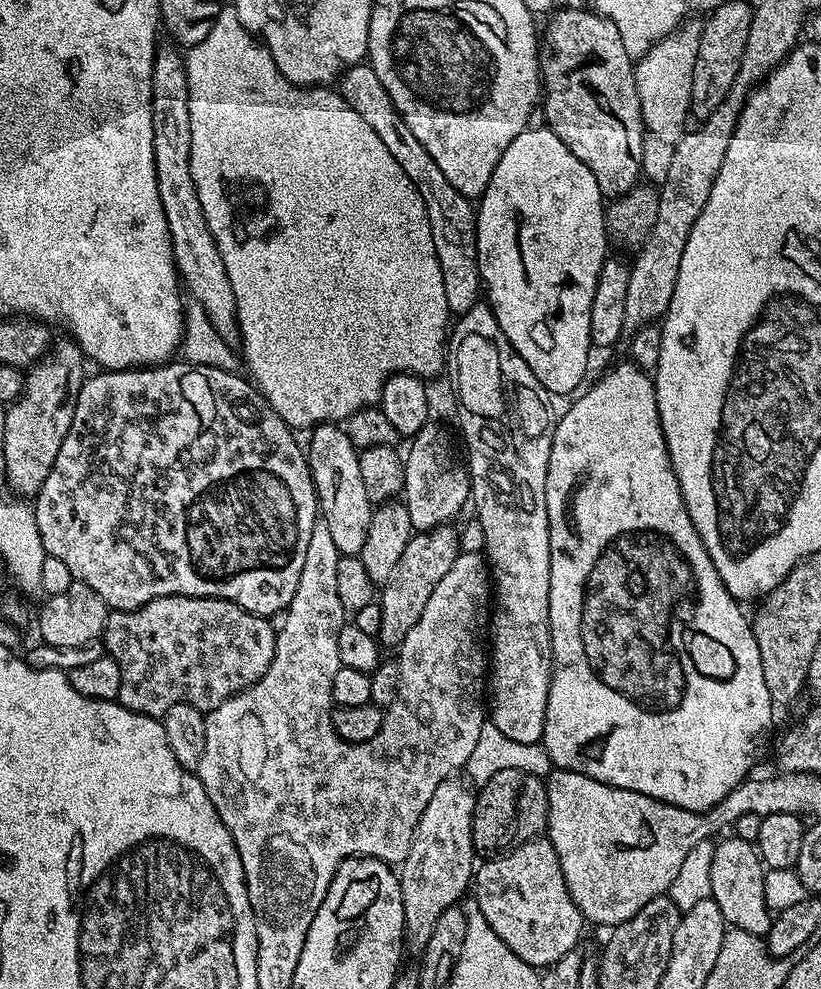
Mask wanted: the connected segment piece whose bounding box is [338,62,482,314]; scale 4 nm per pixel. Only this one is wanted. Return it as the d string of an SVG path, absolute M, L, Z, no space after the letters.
M349 64L339 77L338 91L350 110L359 114L362 122L366 122L366 126L370 126L370 130L382 138L386 150L390 150L394 162L406 170L406 178L414 182L414 190L418 190L422 198L426 206L426 218L430 222L430 238L434 238L434 254L442 270L442 286L446 289L449 313L463 314L470 311L482 296L482 281L476 257L476 213L473 201L450 186L450 182L446 182L446 174L438 170L438 162L426 154L422 142L418 142L418 138L414 138L414 133L410 131L410 126L402 122L394 102L390 102L390 94L386 94L382 82L378 82L378 74L374 74L371 64Z

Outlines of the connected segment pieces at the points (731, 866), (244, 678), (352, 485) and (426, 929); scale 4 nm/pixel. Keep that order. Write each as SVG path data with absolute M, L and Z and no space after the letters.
M735 834L729 840L719 841L713 850L713 862L710 866L711 899L718 902L718 910L722 910L725 925L746 930L746 934L764 938L767 936L773 921L773 913L769 911L763 894L766 869L755 843L743 841Z
M163 596L162 598L154 598L134 610L126 610L125 612L109 611L102 643L105 653L112 656L114 662L118 662L118 670L122 670L122 686L120 687L118 702L123 708L129 708L132 712L157 718L163 717L164 712L170 710L170 706L175 704L189 704L199 708L205 714L211 712L213 708L217 708L222 702L226 702L232 696L237 696L238 693L246 691L250 686L254 686L254 682L258 682L262 678L262 674L266 674L266 670L270 670L270 662L274 658L277 633L274 624L272 628L272 623L271 619L255 616L253 612L242 610L234 602L215 600L209 596Z
M336 422L316 425L309 436L312 437L308 444L306 440L306 455L322 523L330 530L330 538L334 538L334 546L338 546L341 556L359 556L362 546L366 546L366 530L370 530L374 511L372 500L366 498L366 485L362 483L360 452Z
M460 778L443 780L434 790L410 842L410 854L406 854L399 869L400 889L404 903L404 935L409 949L423 953L430 934L434 934L434 922L442 913L461 903L464 891L469 891L474 880L474 853L472 851L472 811L476 805L473 789L468 789Z

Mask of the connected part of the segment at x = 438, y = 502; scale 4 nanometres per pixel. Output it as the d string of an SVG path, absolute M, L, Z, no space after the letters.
M429 422L409 441L410 448L404 454L404 490L402 502L407 506L415 531L428 531L454 520L454 516L471 497L471 480L465 467L452 454L447 434Z

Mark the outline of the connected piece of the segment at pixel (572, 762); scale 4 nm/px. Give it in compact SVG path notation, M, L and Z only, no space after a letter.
M625 362L617 366L613 372L608 372L593 388L585 387L583 391L575 397L576 401L569 406L556 422L554 438L550 446L550 462L546 470L546 510L548 511L548 525L550 526L550 586L552 587L552 597L550 598L550 634L552 635L552 681L550 690L546 698L546 722L544 723L544 739L542 748L548 751L548 756L553 760L557 769L568 768L571 772L581 772L595 780L606 782L615 788L625 788L646 794L655 800L665 800L668 804L673 804L679 808L685 808L691 812L705 812L710 810L730 790L734 790L742 781L749 779L752 763L756 756L764 752L764 747L768 744L768 731L772 728L772 711L774 705L770 698L770 690L766 690L766 678L762 678L762 658L758 654L758 642L752 633L752 625L749 617L744 617L741 605L726 590L722 578L718 578L718 570L714 570L714 562L710 562L710 554L706 554L706 546L694 530L694 522L690 522L690 514L686 510L686 502L680 493L678 478L672 469L670 454L666 446L666 438L662 434L662 426L658 418L658 402L656 401L656 385L653 377L649 373L641 372L640 367L631 362Z

